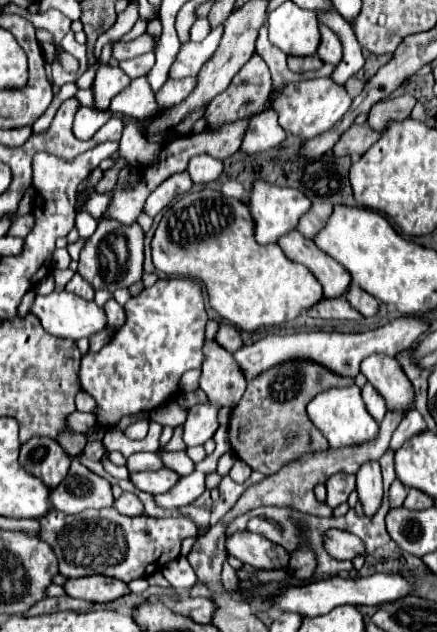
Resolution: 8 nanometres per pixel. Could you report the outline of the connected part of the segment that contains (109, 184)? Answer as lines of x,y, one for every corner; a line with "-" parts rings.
118,161
114,169
104,171
104,177
102,177
102,181
96,185
96,191
98,191
98,193
106,193
106,191
110,191
110,189
116,185
116,175
118,175
118,171
120,171
122,167
126,167
126,161

